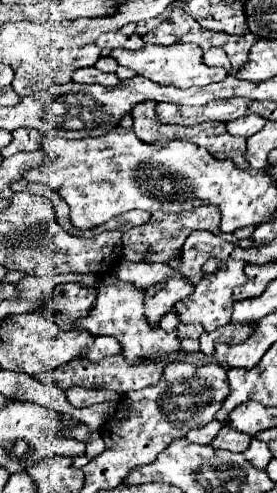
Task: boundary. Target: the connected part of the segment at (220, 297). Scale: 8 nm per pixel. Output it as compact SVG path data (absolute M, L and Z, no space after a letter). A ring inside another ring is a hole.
M233 261L233 263L225 263L223 269L217 269L211 275L203 275L201 283L195 285L195 291L189 295L189 299L175 303L179 321L181 323L201 323L205 331L215 331L217 327L227 325L231 319L231 309L233 309L233 289L243 285L243 281L247 281L243 267L245 267L243 261Z

